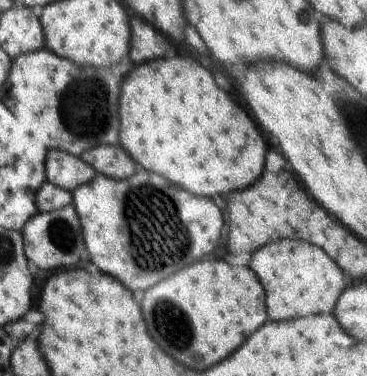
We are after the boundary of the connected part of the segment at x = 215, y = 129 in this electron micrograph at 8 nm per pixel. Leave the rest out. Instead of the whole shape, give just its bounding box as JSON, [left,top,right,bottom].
[118,59,267,197]

